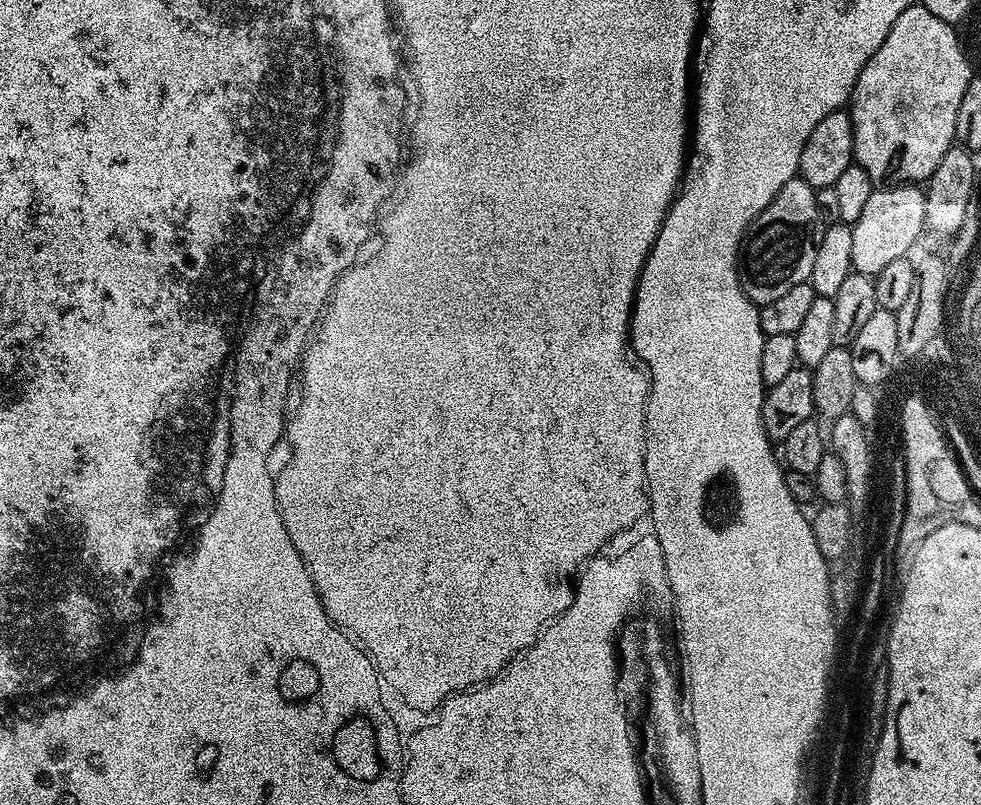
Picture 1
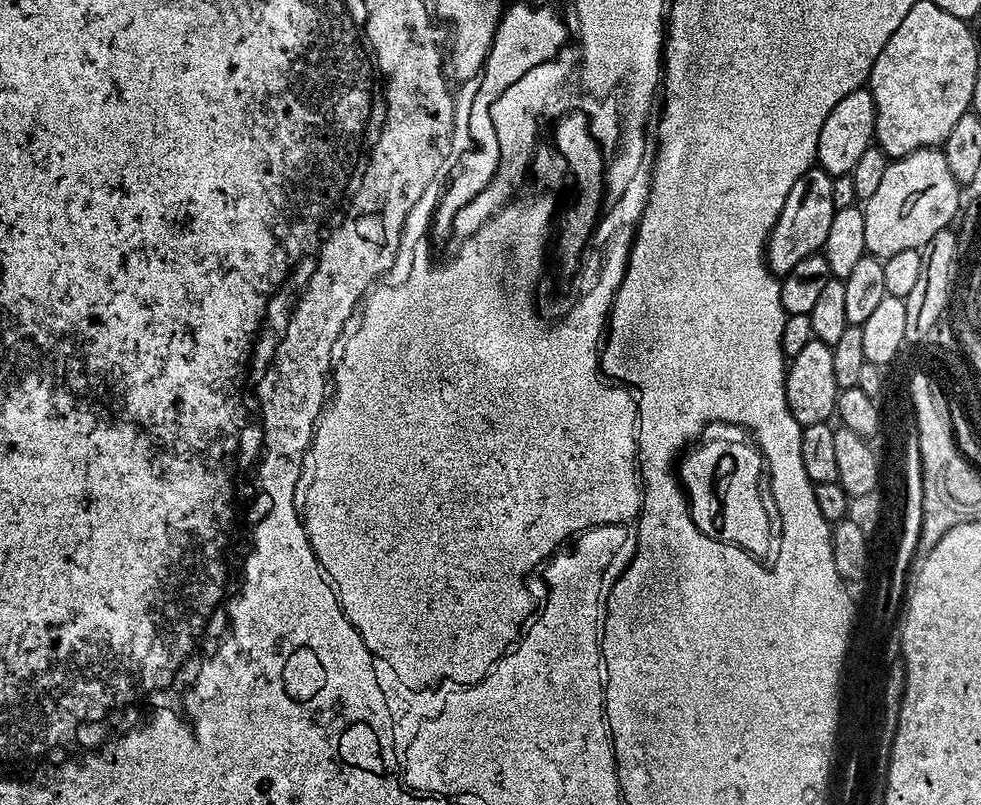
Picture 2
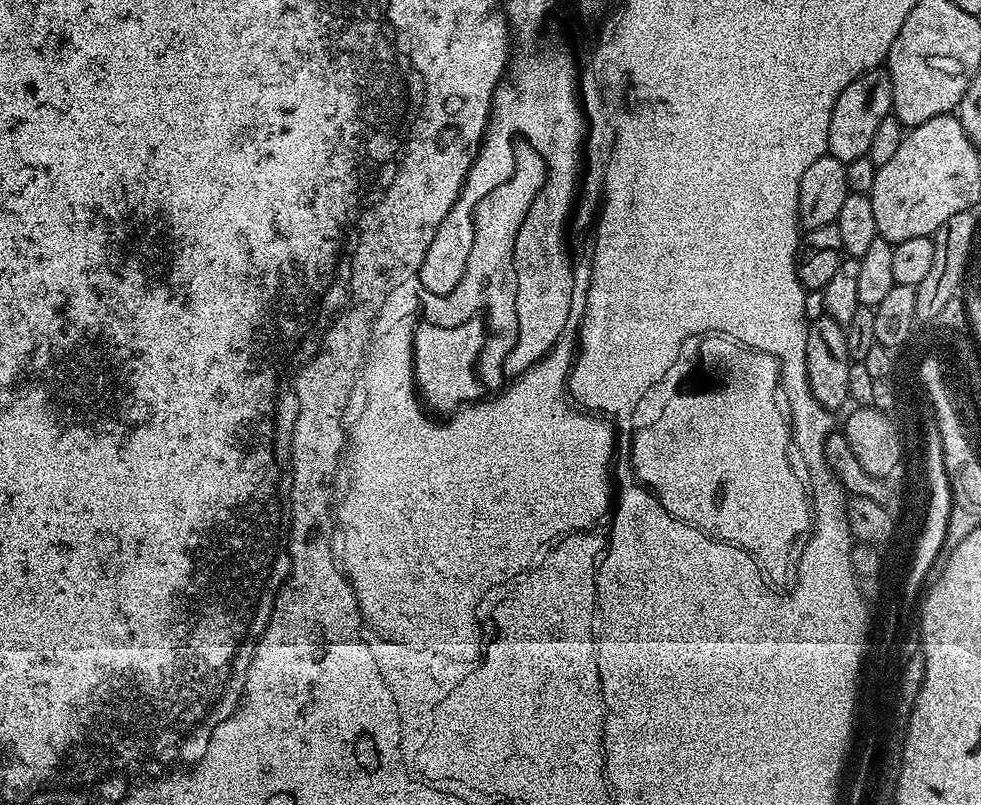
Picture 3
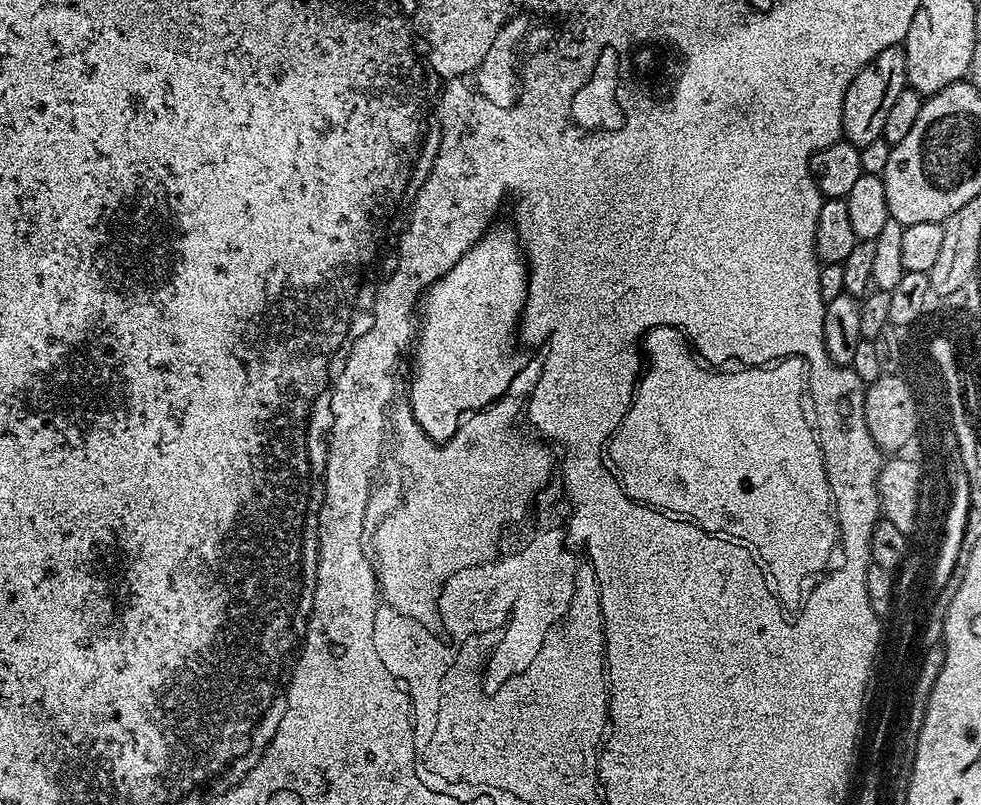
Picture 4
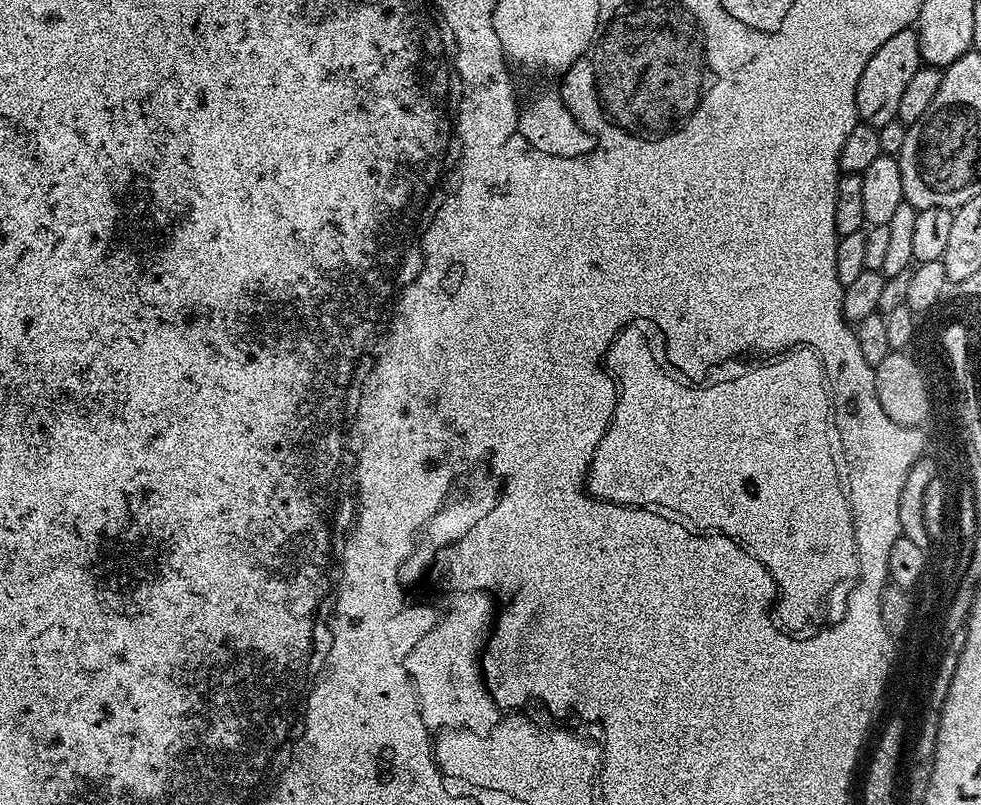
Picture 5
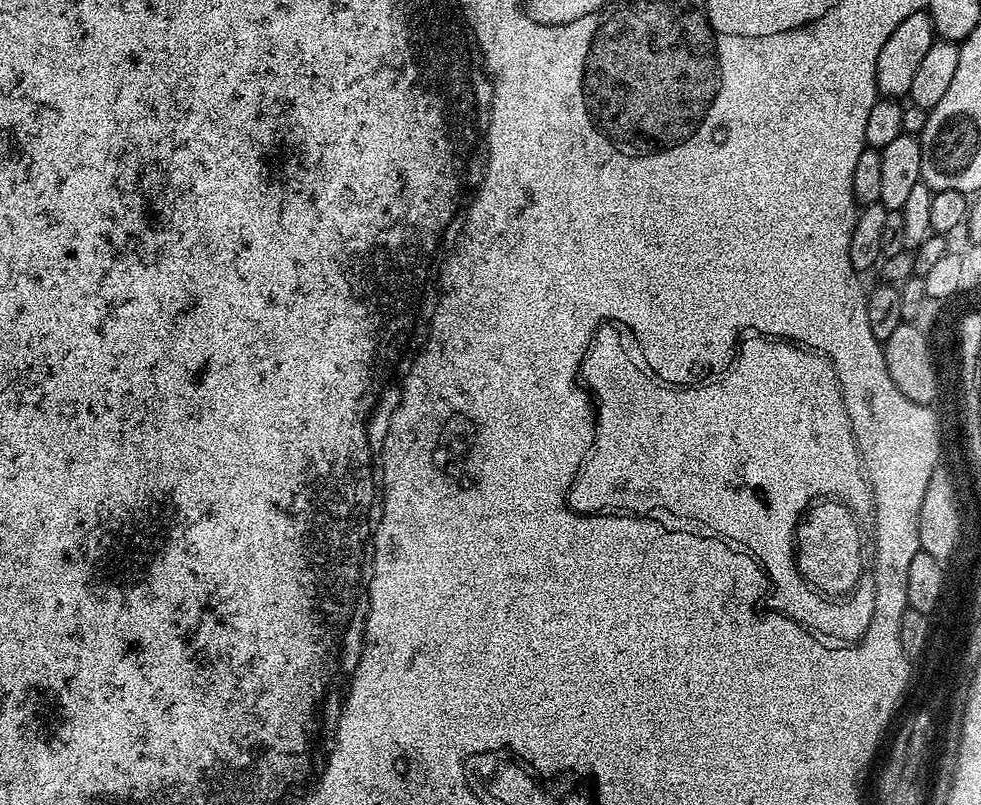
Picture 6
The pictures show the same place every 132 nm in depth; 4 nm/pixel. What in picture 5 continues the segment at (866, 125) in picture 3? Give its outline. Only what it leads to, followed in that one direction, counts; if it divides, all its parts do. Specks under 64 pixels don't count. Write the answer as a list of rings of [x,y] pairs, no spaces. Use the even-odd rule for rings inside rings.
[[[915,27],[898,30],[894,38],[889,38],[866,62],[866,70],[862,70],[862,78],[858,78],[856,91],[856,115],[867,127],[879,129],[891,120],[896,119],[898,102],[902,98],[902,90],[906,90],[910,78],[922,66],[920,59],[920,43],[916,37]]]

